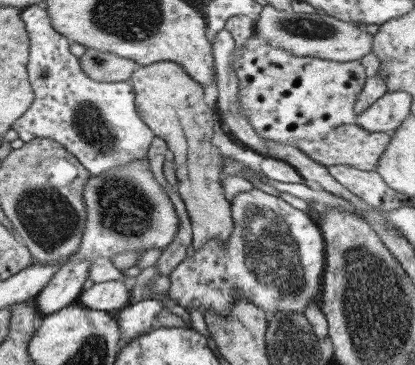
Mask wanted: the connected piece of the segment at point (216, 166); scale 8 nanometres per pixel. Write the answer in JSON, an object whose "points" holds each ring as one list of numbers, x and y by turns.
{"points":[[170,61,139,66,129,76,134,91,137,117,152,131,154,137,166,142,167,152,175,167,178,194,186,207,191,226,194,251,213,238,225,242,233,229,229,202,224,200,220,172,221,155,210,146,213,134,213,110,204,103,202,86,192,80,184,69]]}

